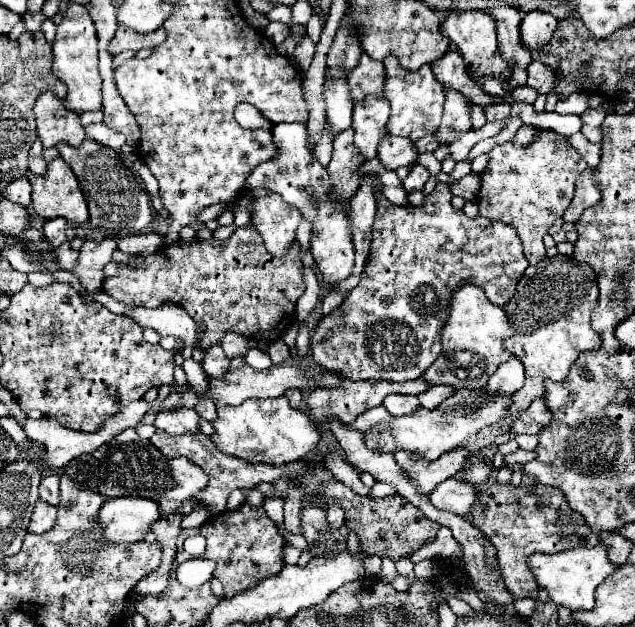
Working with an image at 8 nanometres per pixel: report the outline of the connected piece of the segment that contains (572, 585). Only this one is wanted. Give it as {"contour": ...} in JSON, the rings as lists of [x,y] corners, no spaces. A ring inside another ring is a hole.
{"contour":[[[603,546],[577,548],[557,554],[531,554],[527,566],[533,572],[539,588],[547,590],[549,598],[569,610],[591,610],[595,604],[595,588],[609,576],[617,566],[607,560],[607,550]]]}

